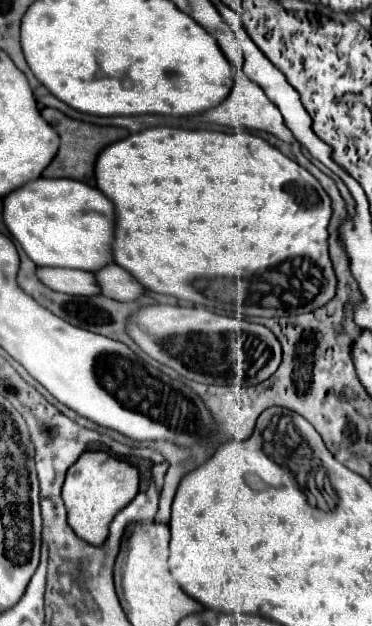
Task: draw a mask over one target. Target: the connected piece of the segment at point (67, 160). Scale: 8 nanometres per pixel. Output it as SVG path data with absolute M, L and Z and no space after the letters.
M42 108L42 116L60 136L60 150L54 156L54 160L48 164L48 168L42 172L42 176L46 176L46 178L66 176L66 178L76 178L76 180L82 180L82 182L94 186L96 184L94 182L94 162L96 162L100 150L130 134L128 130L116 128L116 126L96 126L96 124L72 120L54 108Z

